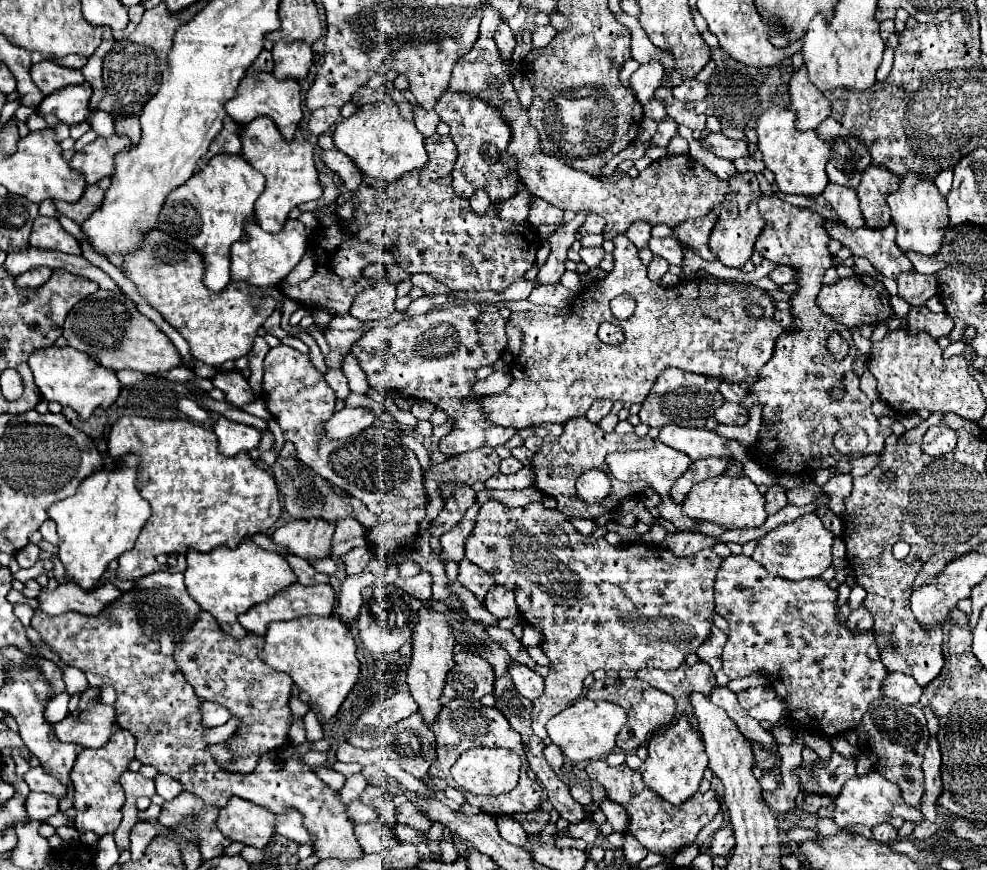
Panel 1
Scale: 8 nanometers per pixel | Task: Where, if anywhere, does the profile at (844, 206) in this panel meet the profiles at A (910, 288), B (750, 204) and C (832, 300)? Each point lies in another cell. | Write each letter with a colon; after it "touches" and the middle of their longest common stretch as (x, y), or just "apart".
A: apart
B: apart
C: apart

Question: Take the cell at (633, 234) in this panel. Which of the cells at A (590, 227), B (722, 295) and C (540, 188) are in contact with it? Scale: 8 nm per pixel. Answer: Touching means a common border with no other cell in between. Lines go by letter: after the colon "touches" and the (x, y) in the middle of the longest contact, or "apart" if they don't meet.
A: apart
B: touches (635, 248)
C: touches (637, 221)

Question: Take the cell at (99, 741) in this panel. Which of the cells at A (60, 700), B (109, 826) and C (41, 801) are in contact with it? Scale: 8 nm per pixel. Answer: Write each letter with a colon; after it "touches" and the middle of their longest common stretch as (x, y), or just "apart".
A: touches (60, 720)
B: touches (103, 745)
C: apart

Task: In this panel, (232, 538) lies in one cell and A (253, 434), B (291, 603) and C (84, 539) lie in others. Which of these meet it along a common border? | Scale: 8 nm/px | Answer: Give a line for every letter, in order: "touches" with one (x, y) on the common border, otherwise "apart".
A: touches (220, 451)
B: apart
C: touches (140, 495)

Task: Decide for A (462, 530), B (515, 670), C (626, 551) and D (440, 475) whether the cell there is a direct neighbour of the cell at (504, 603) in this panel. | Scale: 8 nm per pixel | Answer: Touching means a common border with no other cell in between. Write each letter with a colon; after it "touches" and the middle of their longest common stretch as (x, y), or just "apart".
A: apart
B: apart
C: touches (513, 592)
D: apart

